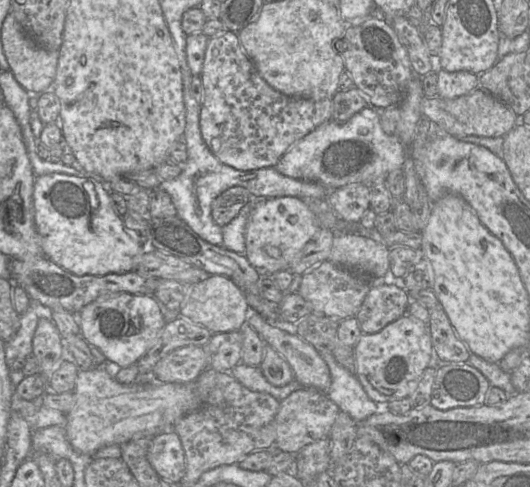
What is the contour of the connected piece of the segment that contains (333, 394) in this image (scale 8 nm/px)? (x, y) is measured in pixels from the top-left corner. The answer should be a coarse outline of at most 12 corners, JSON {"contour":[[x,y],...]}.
{"contour":[[333,354],[327,363],[331,385],[326,395],[359,423],[387,404],[370,399],[356,375]]}

